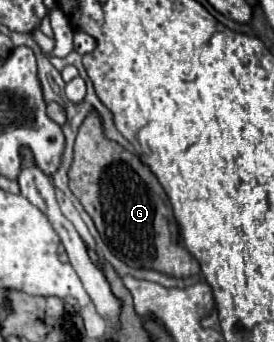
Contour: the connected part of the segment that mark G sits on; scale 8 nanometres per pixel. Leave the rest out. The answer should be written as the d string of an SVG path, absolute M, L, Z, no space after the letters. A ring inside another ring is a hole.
M91 111L79 127L75 147L73 147L73 163L71 163L71 169L67 175L69 175L69 189L81 201L85 211L91 215L101 239L105 241L105 245L111 249L111 253L117 259L121 259L129 267L153 269L153 271L159 271L159 273L165 273L165 275L177 277L177 279L199 275L201 269L199 269L197 259L193 259L189 255L189 251L179 243L179 239L171 231L173 211L171 211L167 195L165 195L163 187L159 185L157 177L149 171L149 167L145 163L141 163L141 159L137 155L129 153L127 149L123 149L121 145L117 145L115 141L105 137L101 117L95 111Z

